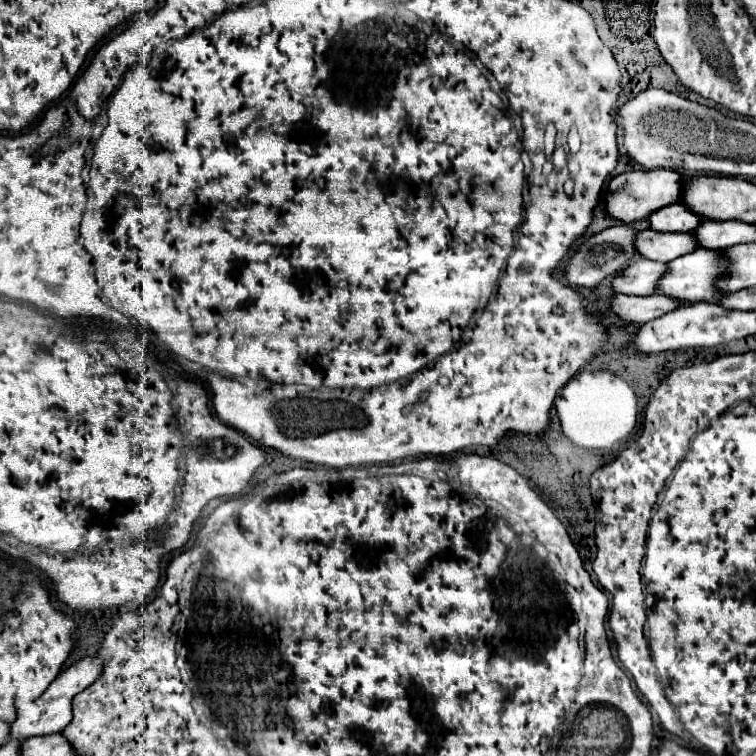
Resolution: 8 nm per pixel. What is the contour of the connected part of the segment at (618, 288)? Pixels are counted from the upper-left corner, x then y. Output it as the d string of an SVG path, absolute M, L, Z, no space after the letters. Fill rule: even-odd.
M636 259L622 273L616 273L612 279L612 291L624 295L650 295L666 271L666 265L658 261Z

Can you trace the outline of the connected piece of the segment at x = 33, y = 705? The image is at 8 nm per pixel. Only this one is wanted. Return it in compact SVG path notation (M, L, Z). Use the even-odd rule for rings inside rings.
M96 657L80 659L70 669L66 669L60 677L56 677L50 683L50 687L36 701L30 701L30 703L24 703L24 705L18 707L18 717L10 725L10 737L18 739L18 741L24 741L24 739L34 737L34 735L60 733L72 721L72 697L76 693L80 693L82 689L86 689L88 685L92 685L94 679L100 675L100 669L102 669L102 665Z

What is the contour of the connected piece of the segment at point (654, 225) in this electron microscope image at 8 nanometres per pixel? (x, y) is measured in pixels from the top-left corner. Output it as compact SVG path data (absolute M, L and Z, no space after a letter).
M672 203L650 215L650 229L662 231L662 233L672 233L672 231L690 233L698 227L700 221L702 221L702 217L698 217L696 213L690 213L690 209L686 209L686 205Z

